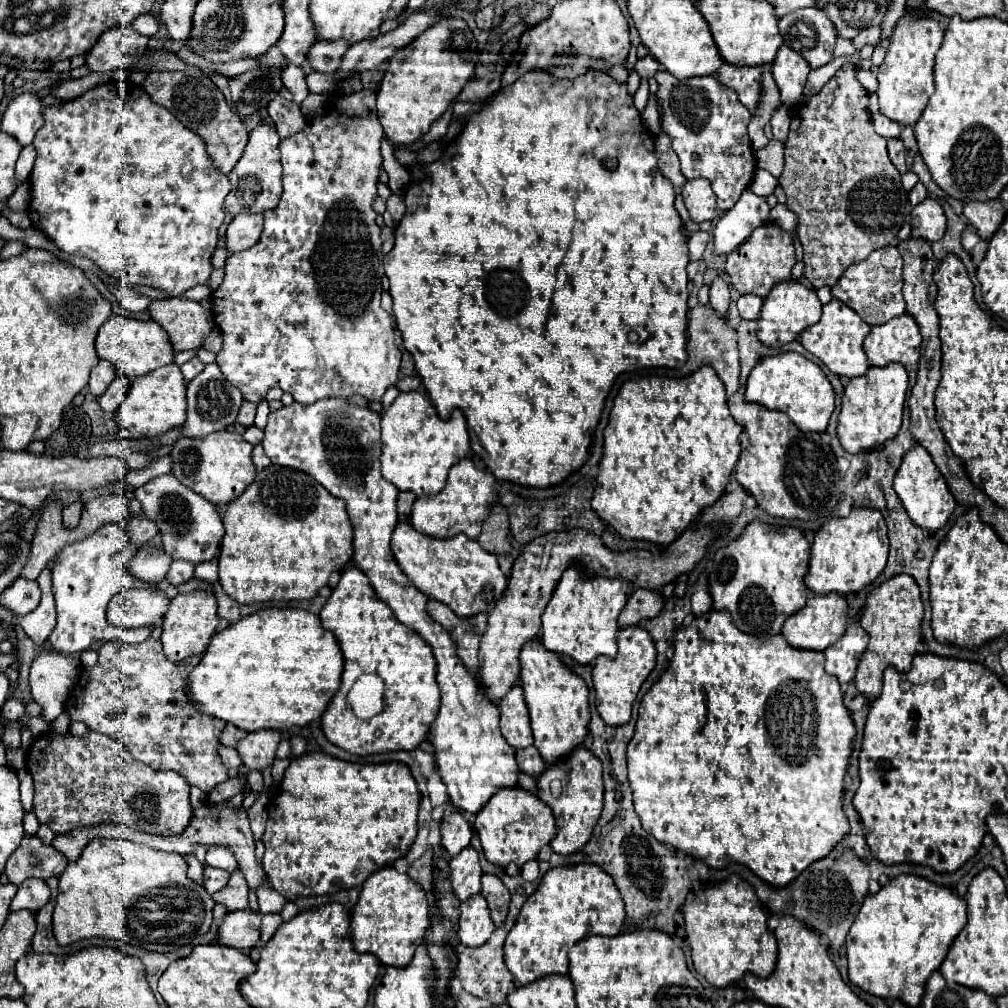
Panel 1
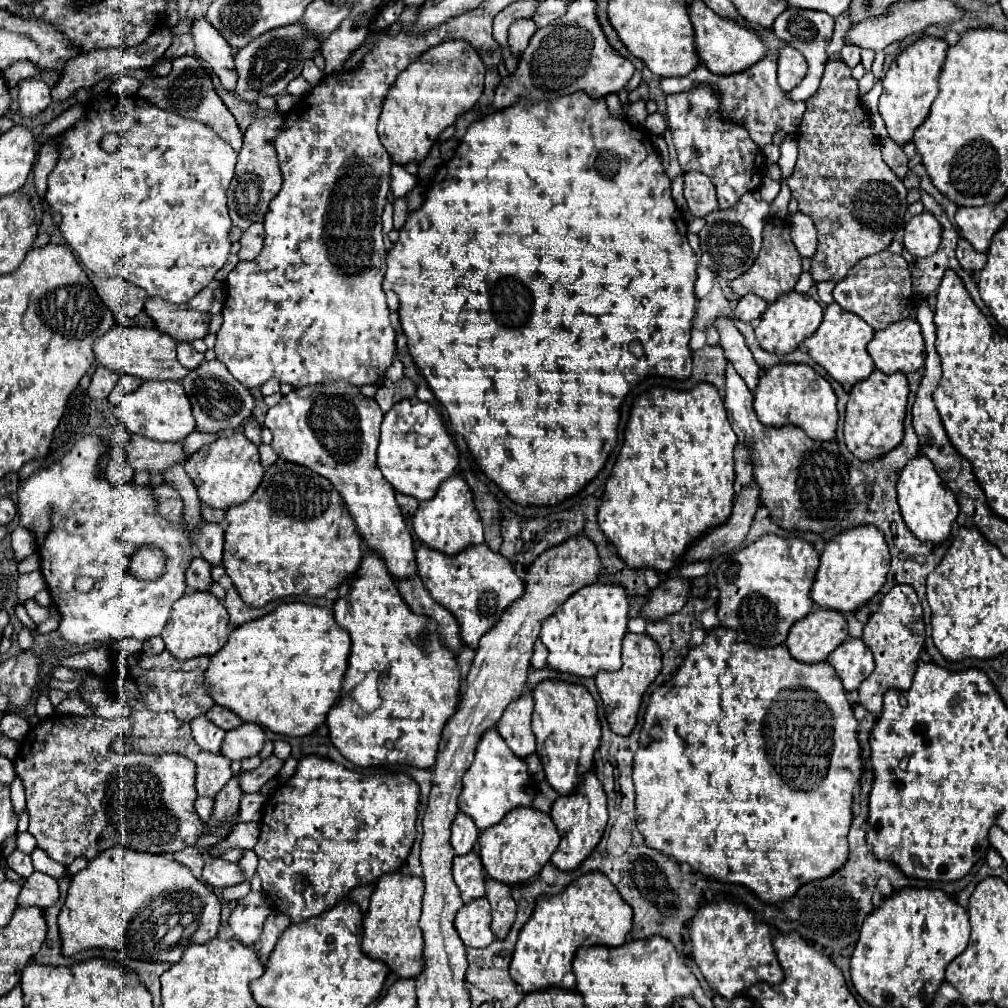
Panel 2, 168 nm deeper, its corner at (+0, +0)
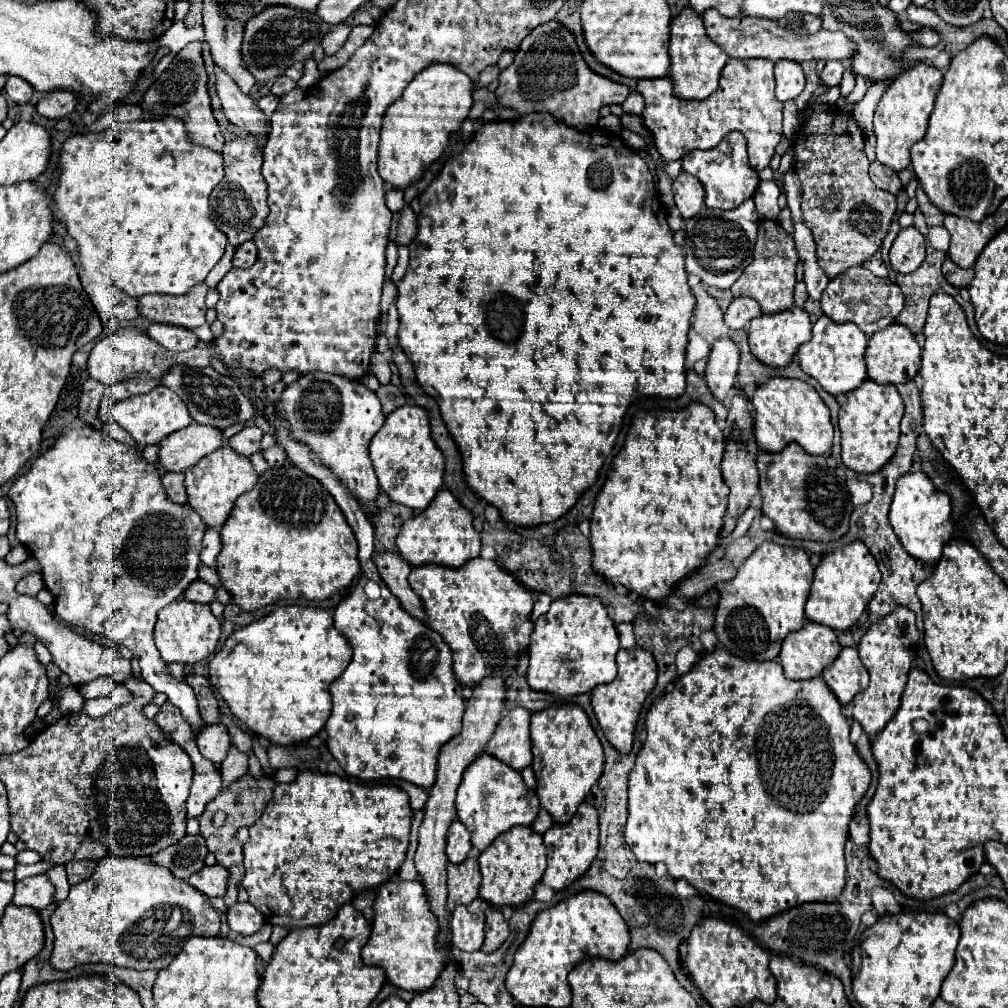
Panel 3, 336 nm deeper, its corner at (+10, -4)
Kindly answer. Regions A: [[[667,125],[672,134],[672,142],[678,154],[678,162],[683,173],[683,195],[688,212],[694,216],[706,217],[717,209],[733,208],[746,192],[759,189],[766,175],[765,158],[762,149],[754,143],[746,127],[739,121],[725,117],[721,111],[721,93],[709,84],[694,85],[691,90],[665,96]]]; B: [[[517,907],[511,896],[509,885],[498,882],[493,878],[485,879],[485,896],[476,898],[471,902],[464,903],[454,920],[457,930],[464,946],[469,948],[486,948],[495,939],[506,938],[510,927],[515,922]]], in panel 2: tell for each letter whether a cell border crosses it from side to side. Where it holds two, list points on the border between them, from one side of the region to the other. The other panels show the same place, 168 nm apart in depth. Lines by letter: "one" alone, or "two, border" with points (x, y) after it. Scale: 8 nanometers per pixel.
A: two, border (683, 173), (690, 170), (701, 171), (714, 187), (719, 208)
B: two, border (484, 897), (490, 904), (491, 920), (489, 925), (495, 936)

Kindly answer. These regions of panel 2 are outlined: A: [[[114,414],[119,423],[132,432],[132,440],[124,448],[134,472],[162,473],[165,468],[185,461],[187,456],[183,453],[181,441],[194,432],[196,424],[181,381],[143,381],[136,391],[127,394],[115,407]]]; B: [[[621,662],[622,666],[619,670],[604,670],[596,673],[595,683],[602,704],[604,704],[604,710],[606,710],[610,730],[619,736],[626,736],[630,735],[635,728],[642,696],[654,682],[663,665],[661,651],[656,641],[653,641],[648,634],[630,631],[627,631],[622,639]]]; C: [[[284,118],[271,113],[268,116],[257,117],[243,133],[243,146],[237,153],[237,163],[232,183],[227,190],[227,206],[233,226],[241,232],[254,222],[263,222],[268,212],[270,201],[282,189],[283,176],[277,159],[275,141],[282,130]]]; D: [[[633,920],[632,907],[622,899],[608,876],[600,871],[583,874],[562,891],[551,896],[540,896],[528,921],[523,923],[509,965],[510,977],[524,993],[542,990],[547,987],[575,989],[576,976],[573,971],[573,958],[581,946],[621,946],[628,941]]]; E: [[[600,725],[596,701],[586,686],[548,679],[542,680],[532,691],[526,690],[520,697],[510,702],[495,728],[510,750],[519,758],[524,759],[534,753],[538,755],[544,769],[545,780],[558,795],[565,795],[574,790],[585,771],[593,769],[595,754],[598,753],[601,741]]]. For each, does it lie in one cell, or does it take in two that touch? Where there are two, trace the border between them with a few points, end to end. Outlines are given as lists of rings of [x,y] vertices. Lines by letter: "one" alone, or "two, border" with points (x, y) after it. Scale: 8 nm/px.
A: two, border (133, 435), (139, 434), (157, 441), (180, 442)
B: one
C: one
D: one
E: two, border (531, 691), (533, 708), (530, 716), (530, 729), (536, 742), (535, 753)

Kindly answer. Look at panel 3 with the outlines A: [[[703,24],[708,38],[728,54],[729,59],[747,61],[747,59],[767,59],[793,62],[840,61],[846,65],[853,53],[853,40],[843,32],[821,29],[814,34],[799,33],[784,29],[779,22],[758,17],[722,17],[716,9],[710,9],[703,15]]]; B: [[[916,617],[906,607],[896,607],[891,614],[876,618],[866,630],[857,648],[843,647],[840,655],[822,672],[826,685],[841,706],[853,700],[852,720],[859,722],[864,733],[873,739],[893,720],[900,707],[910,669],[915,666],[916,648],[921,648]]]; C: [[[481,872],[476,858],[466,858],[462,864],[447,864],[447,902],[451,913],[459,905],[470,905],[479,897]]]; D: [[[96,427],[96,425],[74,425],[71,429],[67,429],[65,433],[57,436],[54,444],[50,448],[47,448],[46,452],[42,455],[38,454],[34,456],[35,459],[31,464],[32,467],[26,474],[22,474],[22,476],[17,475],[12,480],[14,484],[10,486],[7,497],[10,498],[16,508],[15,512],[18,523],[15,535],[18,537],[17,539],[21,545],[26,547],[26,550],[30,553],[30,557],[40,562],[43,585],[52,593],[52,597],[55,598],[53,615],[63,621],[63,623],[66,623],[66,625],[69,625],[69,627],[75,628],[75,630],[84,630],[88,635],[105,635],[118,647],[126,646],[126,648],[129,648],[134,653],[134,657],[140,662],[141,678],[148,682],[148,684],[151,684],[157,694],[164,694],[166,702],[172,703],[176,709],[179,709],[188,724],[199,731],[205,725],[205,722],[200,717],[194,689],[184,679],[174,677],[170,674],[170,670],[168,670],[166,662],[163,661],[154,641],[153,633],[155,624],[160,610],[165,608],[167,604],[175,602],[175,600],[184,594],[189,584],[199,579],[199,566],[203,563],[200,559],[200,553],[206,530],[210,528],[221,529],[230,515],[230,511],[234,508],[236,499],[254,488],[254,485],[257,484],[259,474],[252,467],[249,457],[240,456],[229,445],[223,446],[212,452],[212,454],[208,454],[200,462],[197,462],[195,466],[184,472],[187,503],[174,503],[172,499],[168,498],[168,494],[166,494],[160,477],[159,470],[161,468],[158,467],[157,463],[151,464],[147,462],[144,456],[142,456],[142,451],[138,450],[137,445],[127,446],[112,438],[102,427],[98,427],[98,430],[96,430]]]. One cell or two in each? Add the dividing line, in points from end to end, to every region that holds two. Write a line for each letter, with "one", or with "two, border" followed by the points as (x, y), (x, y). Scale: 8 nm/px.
A: one
B: two, border (857, 648), (859, 660), (868, 675), (868, 684), (853, 699)
C: one
D: two, border (186, 503), (195, 511), (207, 528)

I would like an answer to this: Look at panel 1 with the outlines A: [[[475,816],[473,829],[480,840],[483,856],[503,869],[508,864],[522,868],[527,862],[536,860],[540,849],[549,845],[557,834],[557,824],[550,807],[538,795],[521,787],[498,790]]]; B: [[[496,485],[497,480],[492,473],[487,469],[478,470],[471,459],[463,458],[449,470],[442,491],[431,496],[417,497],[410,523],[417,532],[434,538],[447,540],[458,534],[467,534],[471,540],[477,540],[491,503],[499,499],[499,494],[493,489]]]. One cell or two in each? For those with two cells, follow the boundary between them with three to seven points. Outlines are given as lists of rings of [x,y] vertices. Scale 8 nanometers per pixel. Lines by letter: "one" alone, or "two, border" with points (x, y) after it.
A: one
B: one

